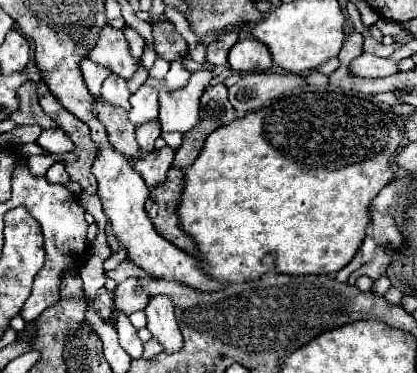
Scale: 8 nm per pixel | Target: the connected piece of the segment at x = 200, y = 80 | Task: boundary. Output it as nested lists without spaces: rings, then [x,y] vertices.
[[[196,71],[192,73],[188,85],[178,91],[164,91],[162,81],[146,79],[148,85],[156,87],[160,91],[160,125],[162,133],[178,131],[186,133],[198,125],[198,101],[202,91],[210,85],[212,71]]]

